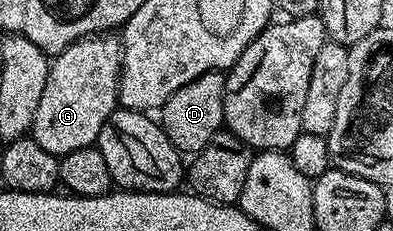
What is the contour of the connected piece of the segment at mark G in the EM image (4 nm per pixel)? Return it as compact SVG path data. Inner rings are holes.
M110 33L78 39L75 43L68 44L59 55L53 56L48 82L44 84L44 93L40 93L40 106L36 108L32 128L32 138L36 145L40 145L40 149L48 149L48 153L59 157L76 149L95 146L100 129L104 129L104 121L108 121L108 117L119 106L118 78L121 72L122 44Z

